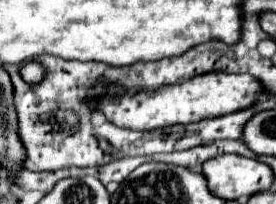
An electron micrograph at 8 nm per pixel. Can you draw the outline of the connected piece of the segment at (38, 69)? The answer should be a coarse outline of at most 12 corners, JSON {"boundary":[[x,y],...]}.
{"boundary":[[36,62],[22,66],[22,78],[32,84],[40,82],[44,68]]}

